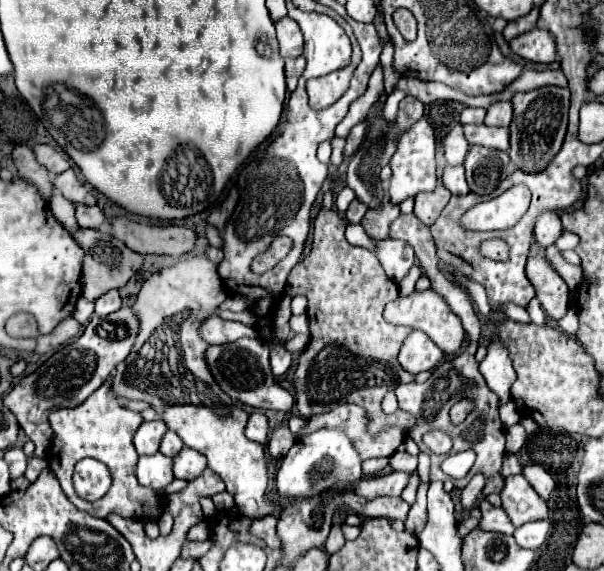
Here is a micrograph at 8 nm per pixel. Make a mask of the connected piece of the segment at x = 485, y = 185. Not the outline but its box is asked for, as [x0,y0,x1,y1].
[466,147,510,195]

